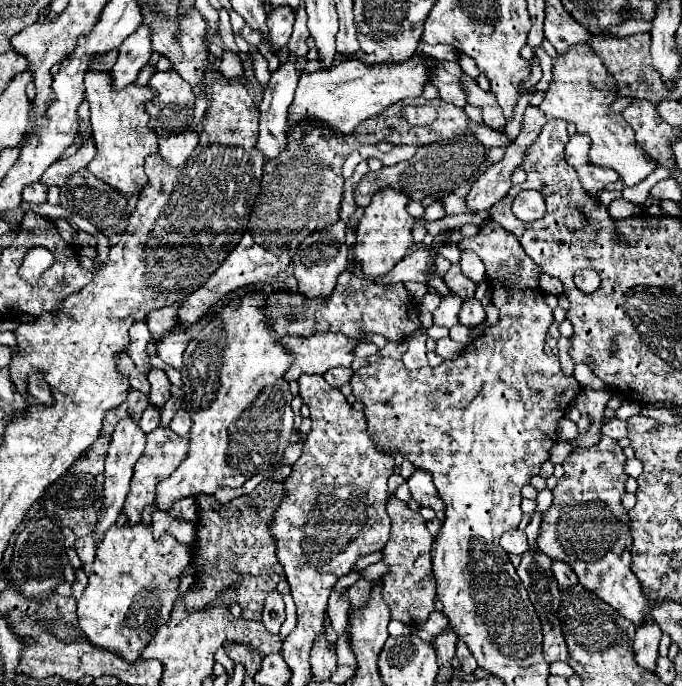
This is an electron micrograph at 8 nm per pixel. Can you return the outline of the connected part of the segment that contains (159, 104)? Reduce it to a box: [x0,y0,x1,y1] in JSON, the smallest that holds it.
[148,69,194,137]

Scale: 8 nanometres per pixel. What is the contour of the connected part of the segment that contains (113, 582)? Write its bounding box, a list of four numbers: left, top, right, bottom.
[78,525,190,663]

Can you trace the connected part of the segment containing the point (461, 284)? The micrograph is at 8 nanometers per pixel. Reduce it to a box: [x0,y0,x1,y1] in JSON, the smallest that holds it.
[444,263,476,299]

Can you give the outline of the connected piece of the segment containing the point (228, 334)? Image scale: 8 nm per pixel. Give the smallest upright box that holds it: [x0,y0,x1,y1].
[154,291,294,511]

